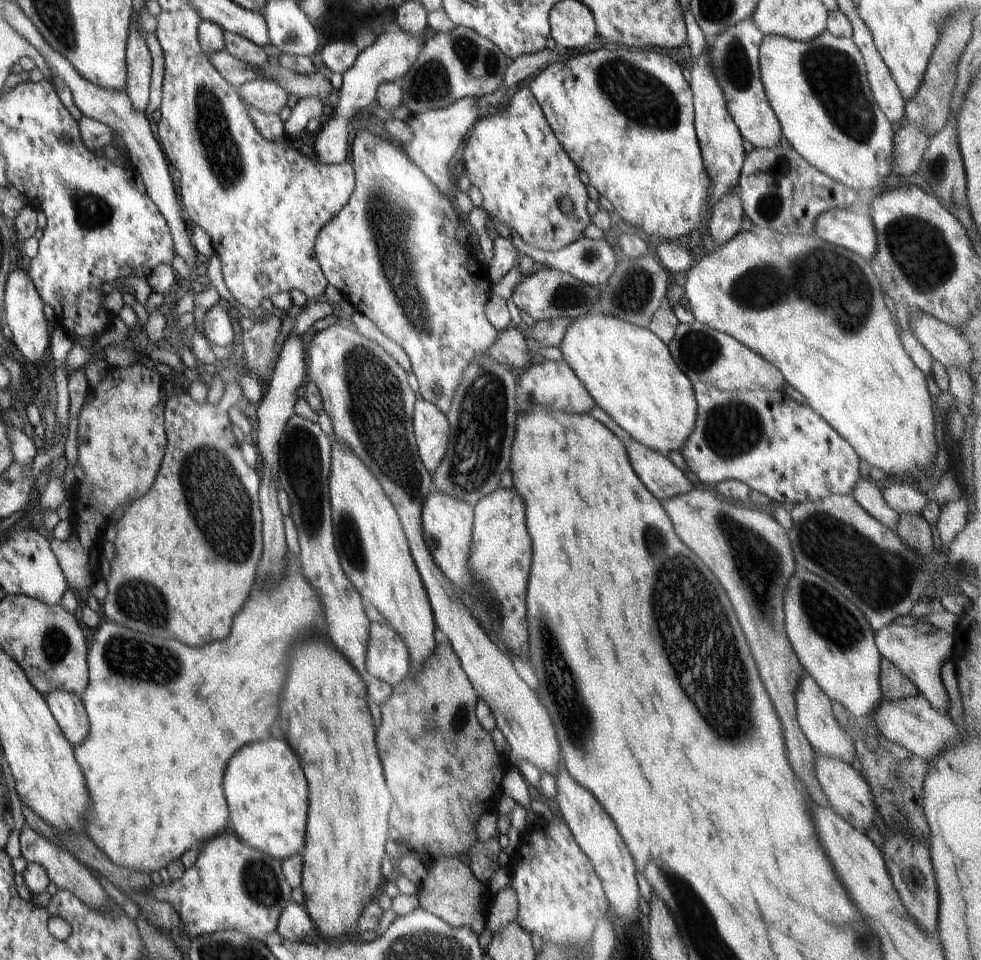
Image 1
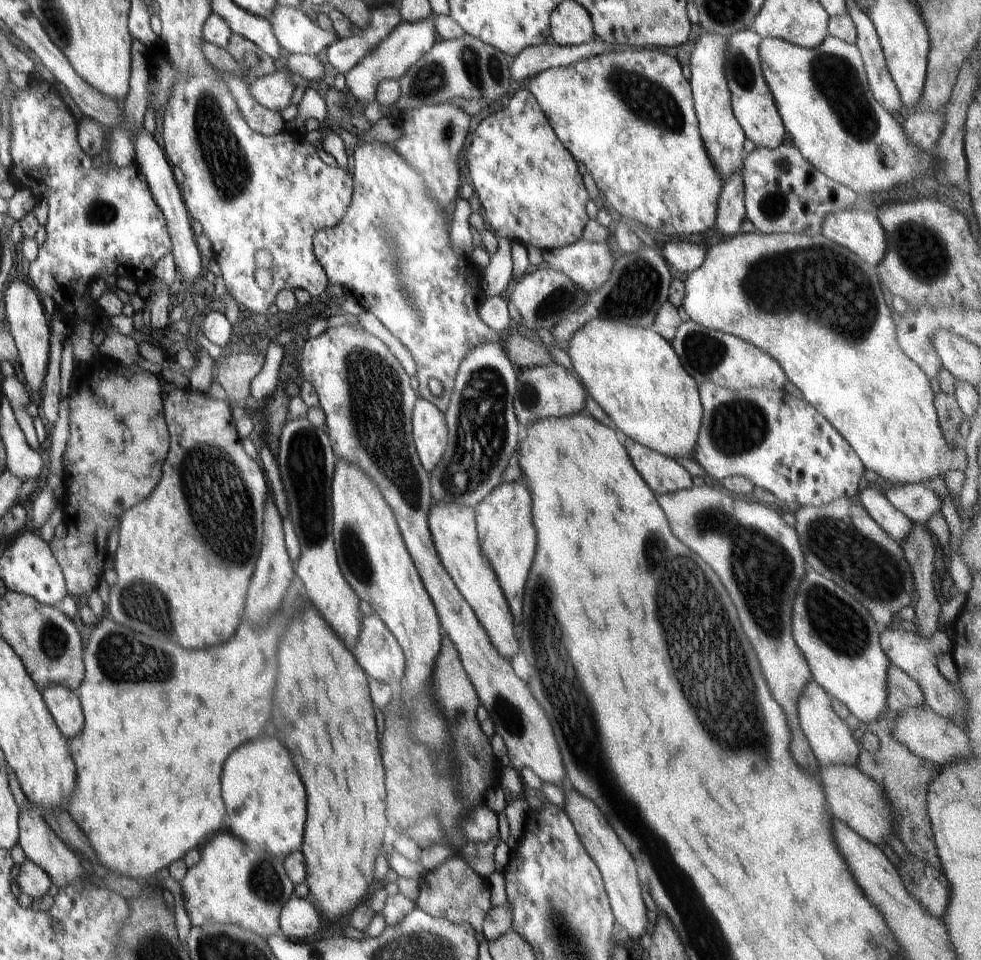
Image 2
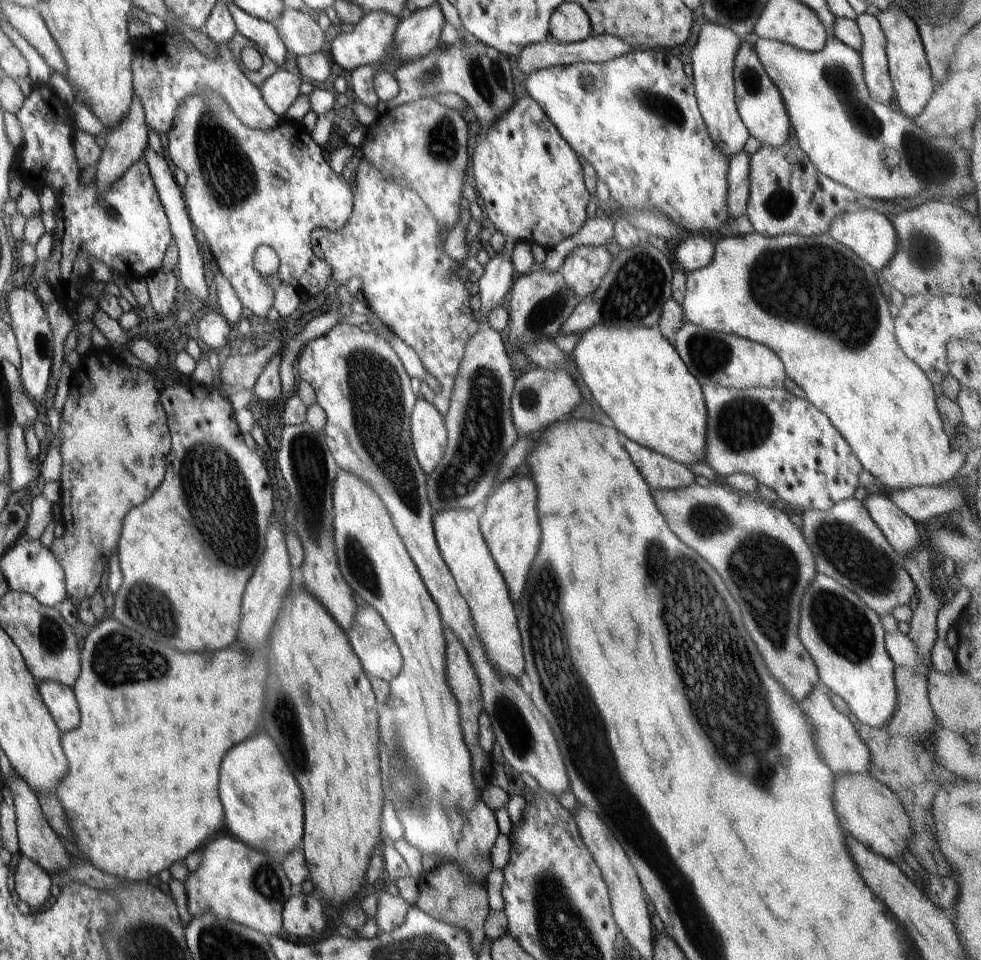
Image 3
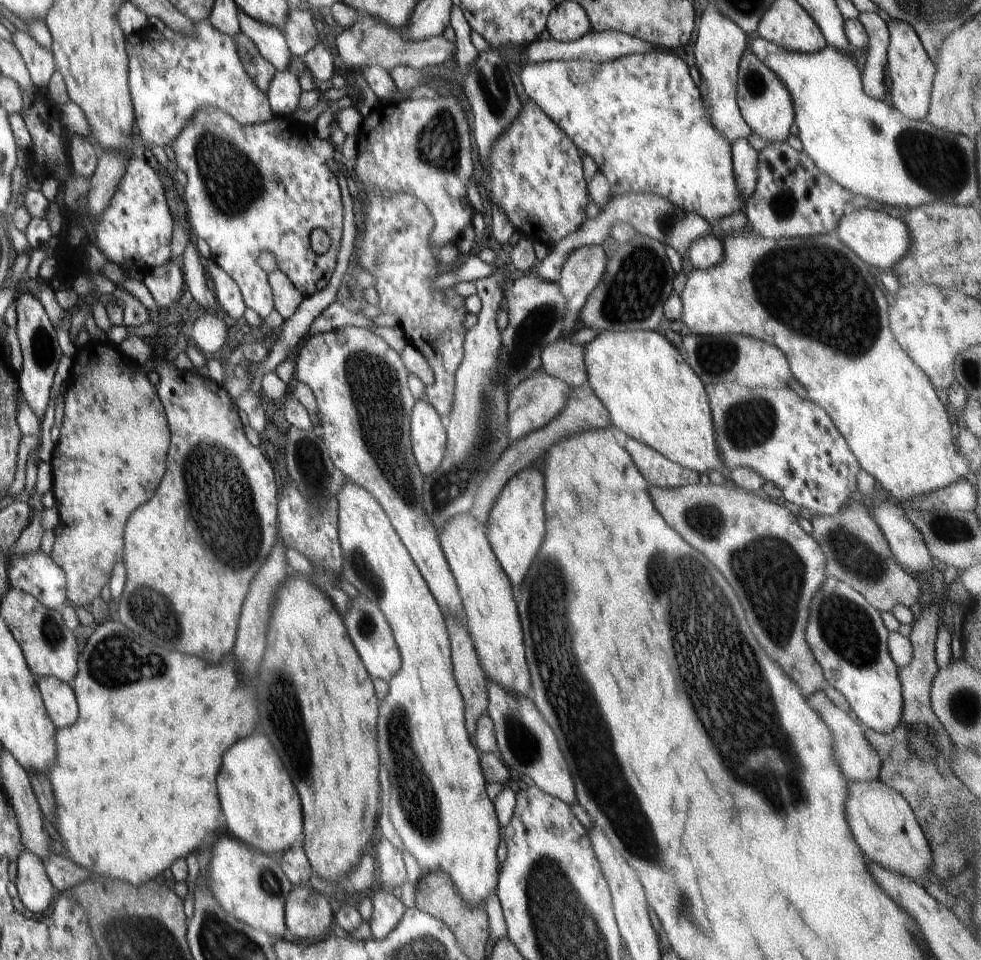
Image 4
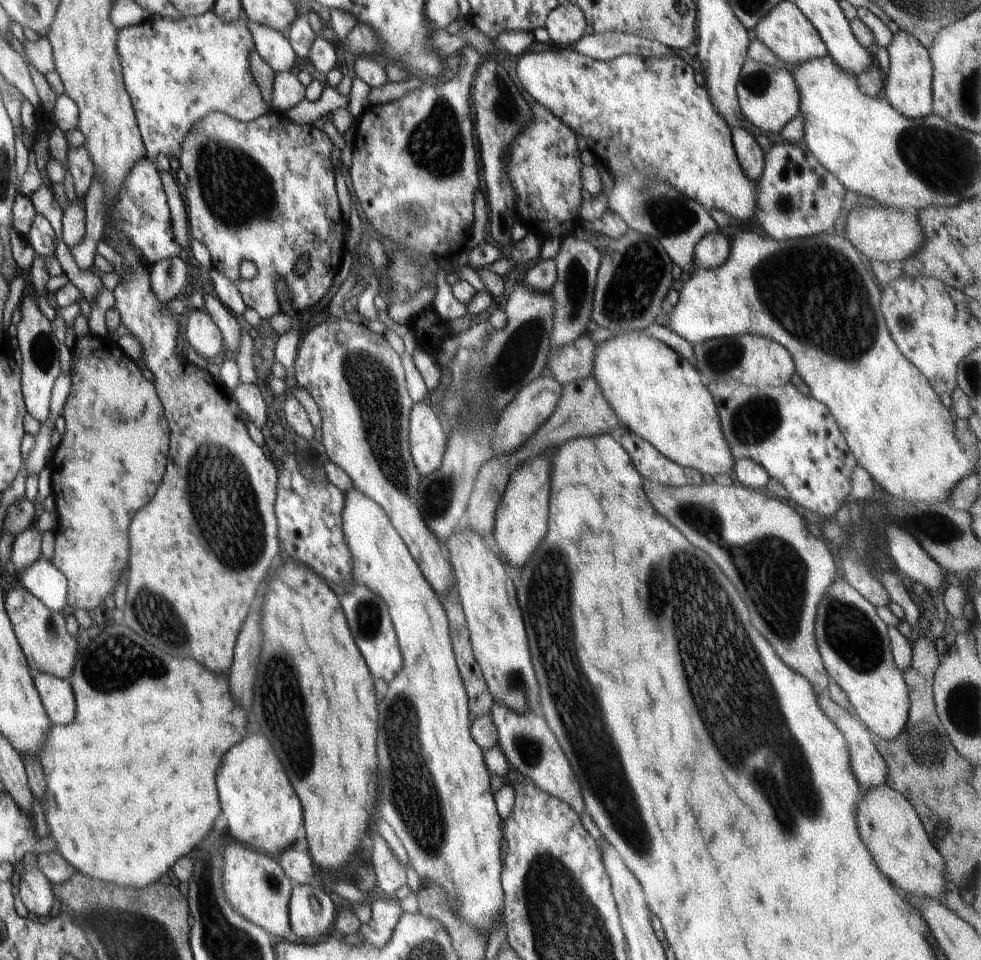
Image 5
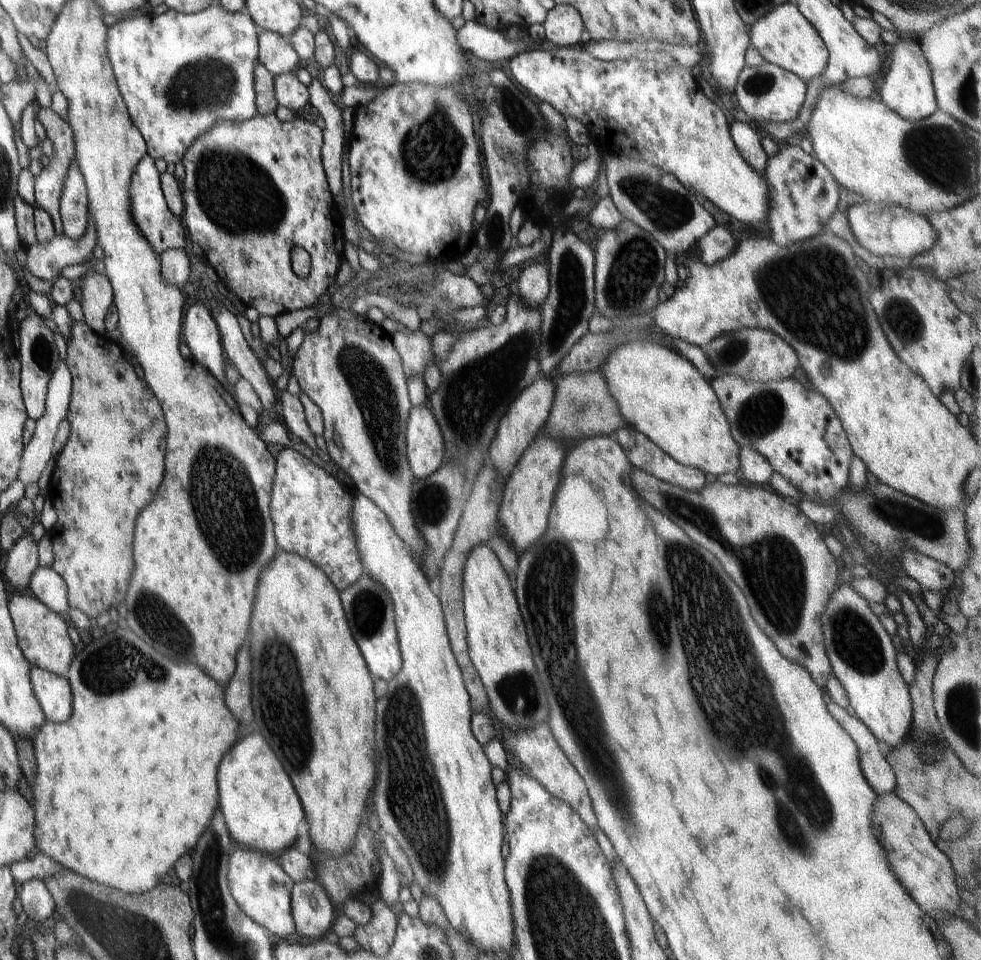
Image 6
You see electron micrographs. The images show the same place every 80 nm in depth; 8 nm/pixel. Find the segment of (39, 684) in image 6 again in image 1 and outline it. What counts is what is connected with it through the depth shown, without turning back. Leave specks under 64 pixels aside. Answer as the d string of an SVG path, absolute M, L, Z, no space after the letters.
M54 690L45 699L66 740L73 747L78 746L88 736L90 728L81 697Z

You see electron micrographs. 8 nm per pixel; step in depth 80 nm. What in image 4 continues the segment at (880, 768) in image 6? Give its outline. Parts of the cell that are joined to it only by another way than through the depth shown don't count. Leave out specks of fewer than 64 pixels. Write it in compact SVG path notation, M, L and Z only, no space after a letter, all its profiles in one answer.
M818 691L811 697L806 698L806 702L811 709L814 709L814 712L818 713L821 720L831 730L833 734L833 757L845 778L848 781L878 780L881 760L874 747L865 737L864 731L861 729L862 725L852 720L846 712L842 712L831 700L828 700L828 696L822 691Z

